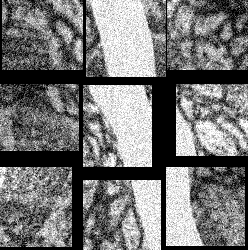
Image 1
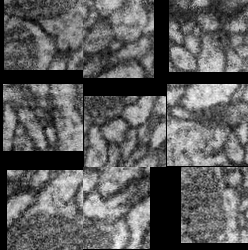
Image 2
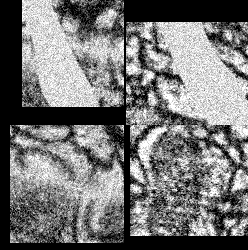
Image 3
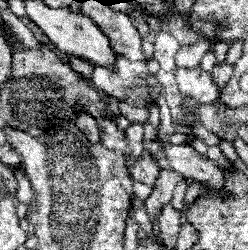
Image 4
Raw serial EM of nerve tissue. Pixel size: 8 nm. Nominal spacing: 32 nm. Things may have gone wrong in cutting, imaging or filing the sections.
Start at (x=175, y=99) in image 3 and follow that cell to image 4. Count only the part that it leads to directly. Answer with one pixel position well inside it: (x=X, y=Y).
(x=185, y=160)

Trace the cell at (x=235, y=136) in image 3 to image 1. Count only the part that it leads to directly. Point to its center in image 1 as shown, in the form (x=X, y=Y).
(x=89, y=109)

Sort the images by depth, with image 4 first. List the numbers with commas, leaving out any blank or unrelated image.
4, 1, 2, 3

